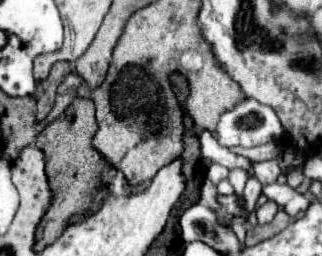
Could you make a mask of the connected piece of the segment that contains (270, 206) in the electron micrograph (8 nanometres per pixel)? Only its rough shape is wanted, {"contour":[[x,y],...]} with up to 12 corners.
{"contour":[[266,202],[256,210],[258,224],[266,224],[278,212],[274,202]]}

